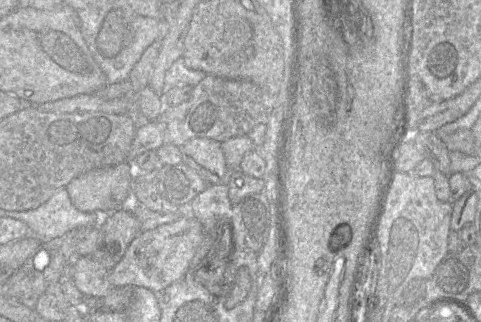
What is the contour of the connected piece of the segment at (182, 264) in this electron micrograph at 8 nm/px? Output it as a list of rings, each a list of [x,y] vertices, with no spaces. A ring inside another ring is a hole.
[[[189,213],[183,214],[179,220],[174,222],[152,230],[141,231],[129,244],[122,259],[109,271],[109,282],[114,287],[144,287],[157,293],[184,277],[203,239],[204,229],[202,224]]]

